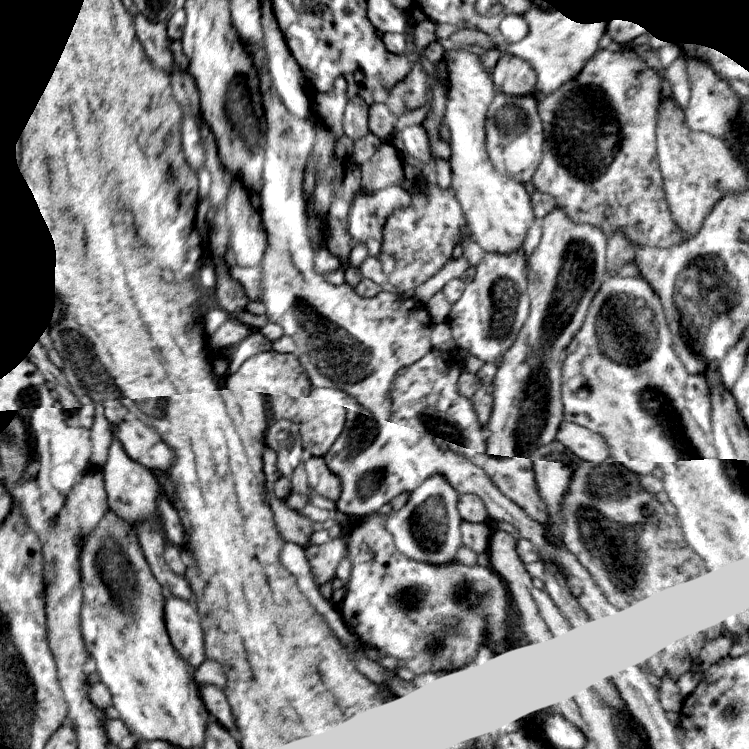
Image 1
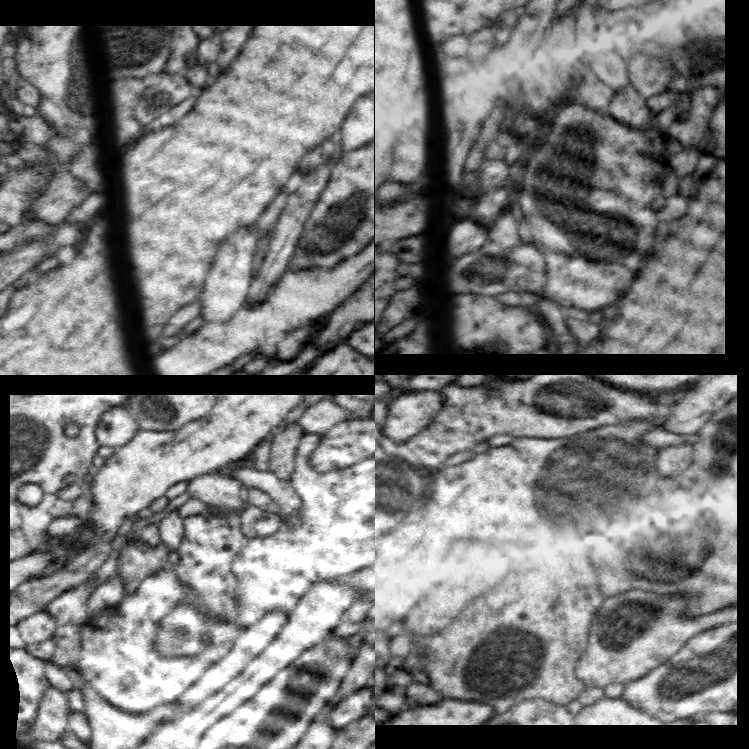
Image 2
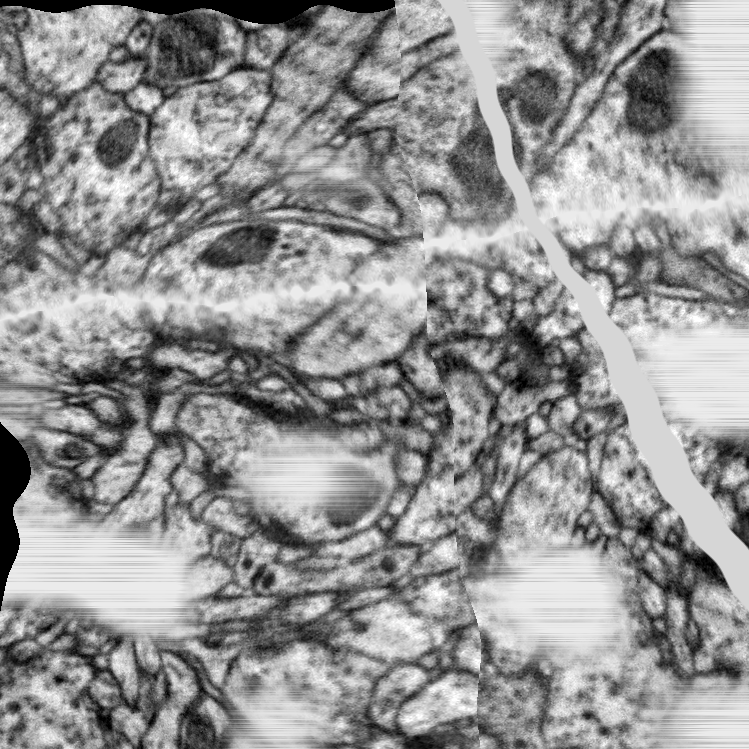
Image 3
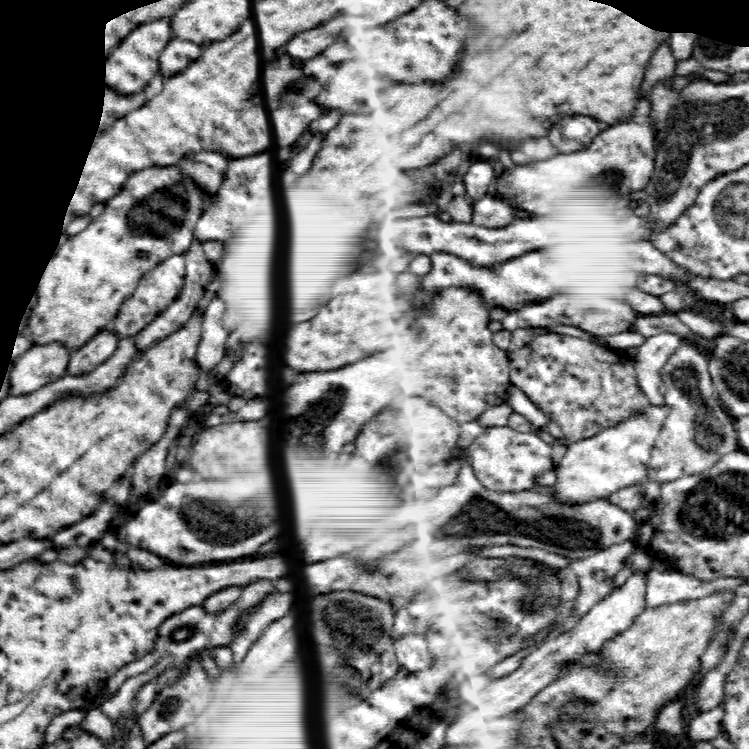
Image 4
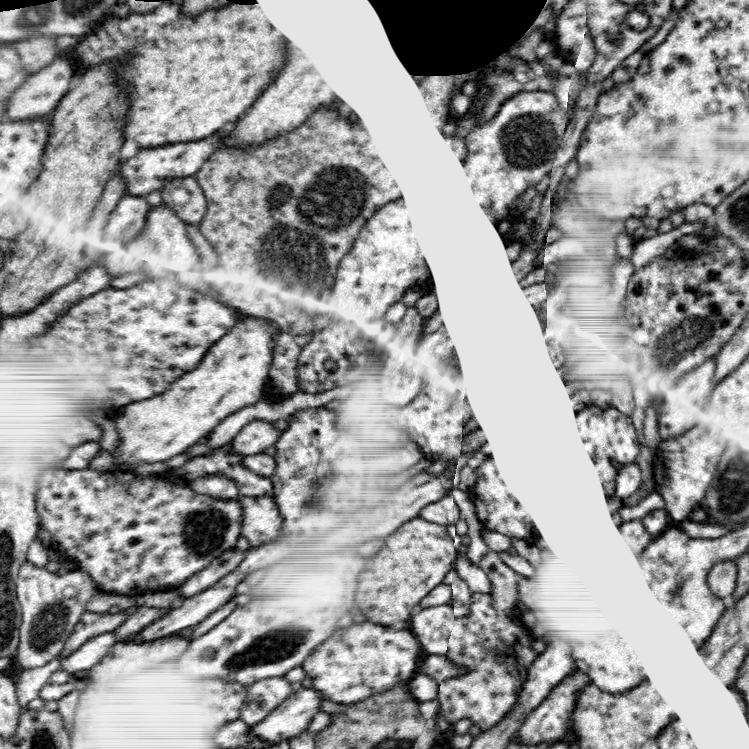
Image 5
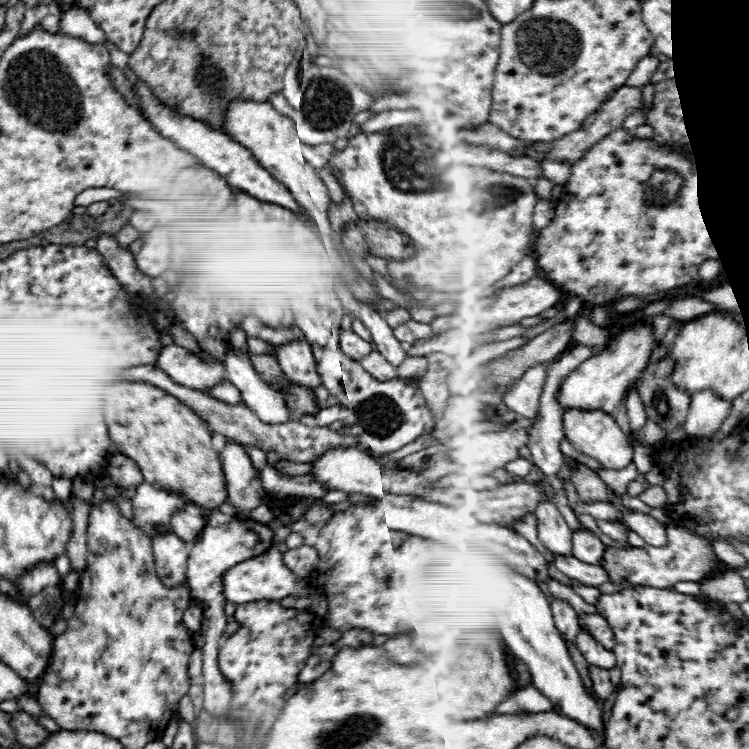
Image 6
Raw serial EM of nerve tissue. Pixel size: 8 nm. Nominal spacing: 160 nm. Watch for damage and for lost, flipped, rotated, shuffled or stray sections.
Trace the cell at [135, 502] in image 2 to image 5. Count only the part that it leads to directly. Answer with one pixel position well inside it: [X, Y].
[157, 427]

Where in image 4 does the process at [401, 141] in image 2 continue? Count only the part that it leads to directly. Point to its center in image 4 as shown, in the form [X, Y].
[411, 650]

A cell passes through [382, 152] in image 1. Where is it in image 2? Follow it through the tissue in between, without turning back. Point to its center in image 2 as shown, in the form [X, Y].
[282, 459]

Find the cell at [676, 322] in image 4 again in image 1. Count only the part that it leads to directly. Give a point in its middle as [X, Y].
[412, 92]

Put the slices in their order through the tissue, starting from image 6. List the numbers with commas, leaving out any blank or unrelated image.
6, 3, 5, 4, 1, 2

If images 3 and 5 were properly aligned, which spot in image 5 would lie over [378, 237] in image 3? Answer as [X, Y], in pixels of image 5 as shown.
[235, 297]

